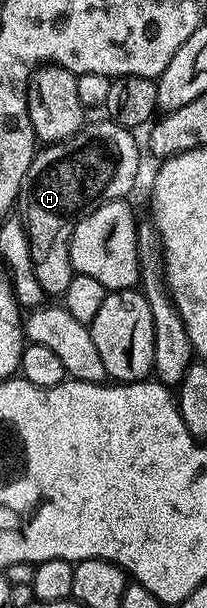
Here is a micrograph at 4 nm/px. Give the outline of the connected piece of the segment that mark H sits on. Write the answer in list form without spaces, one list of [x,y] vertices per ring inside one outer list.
[[[102,118],[96,124],[88,123],[82,130],[75,136],[70,136],[67,140],[62,140],[56,144],[49,144],[40,147],[36,151],[33,162],[29,166],[29,170],[23,176],[23,191],[20,192],[17,201],[18,207],[23,207],[23,213],[21,213],[21,219],[23,221],[23,229],[27,232],[29,238],[29,250],[31,251],[31,257],[33,258],[33,274],[37,274],[37,282],[41,282],[41,290],[48,297],[59,298],[62,297],[65,290],[69,290],[69,282],[77,275],[75,267],[71,265],[71,235],[73,230],[77,226],[77,222],[81,222],[81,218],[85,218],[93,210],[97,210],[97,206],[101,206],[105,202],[113,202],[114,200],[121,200],[130,197],[132,194],[131,187],[135,184],[135,179],[139,176],[139,148],[141,152],[141,144],[134,140],[132,129],[122,128],[119,124],[116,124],[114,120],[110,118]]]

